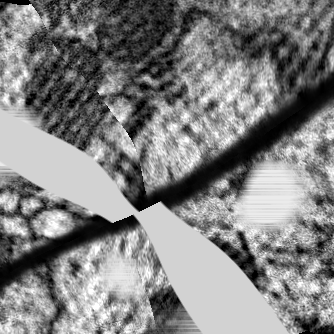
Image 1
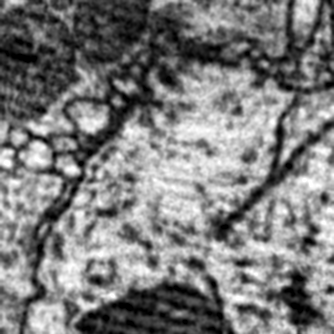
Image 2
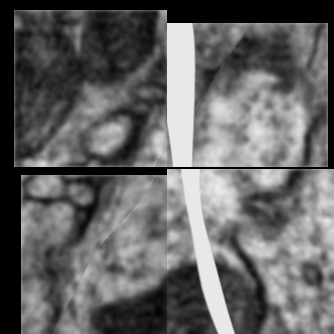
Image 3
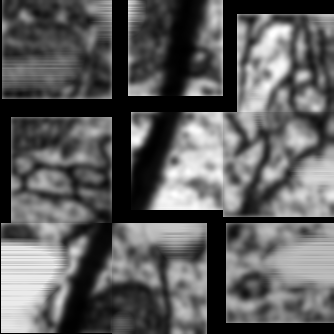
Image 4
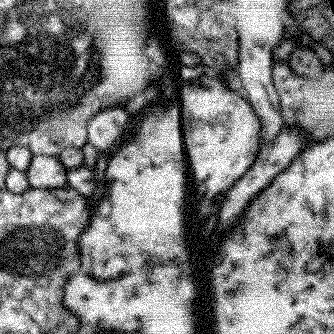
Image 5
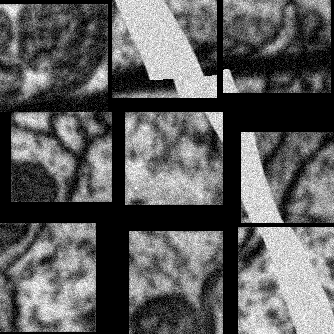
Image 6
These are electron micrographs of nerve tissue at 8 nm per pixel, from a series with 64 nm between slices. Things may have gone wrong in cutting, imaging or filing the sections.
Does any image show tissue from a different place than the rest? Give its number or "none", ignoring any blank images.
none

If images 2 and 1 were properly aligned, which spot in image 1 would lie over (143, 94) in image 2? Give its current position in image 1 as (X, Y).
(170, 88)

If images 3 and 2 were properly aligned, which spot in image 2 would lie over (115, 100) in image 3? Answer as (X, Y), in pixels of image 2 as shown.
(101, 90)

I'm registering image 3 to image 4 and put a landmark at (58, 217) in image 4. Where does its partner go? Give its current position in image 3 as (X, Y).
(59, 222)

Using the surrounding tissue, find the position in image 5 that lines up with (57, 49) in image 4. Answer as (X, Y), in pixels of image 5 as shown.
(51, 51)

